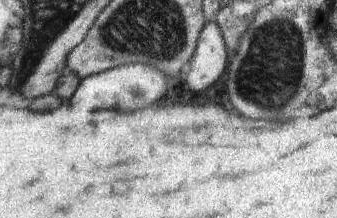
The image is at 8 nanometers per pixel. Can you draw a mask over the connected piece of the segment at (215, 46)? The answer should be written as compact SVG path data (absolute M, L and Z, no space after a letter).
M210 21L198 39L197 52L186 76L186 86L194 92L200 92L210 88L214 82L223 80L230 55L220 28L215 21Z

